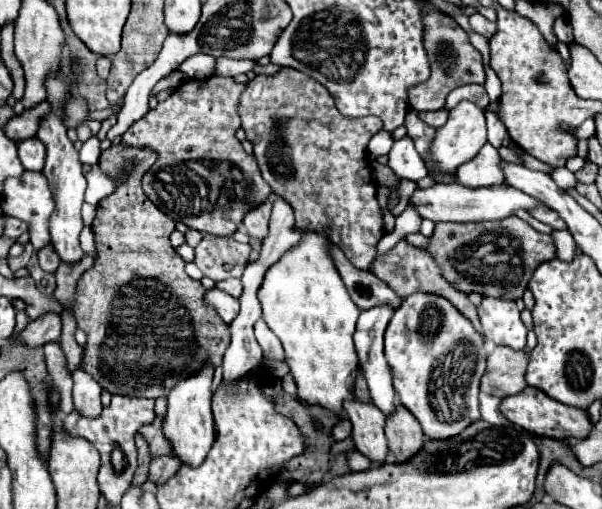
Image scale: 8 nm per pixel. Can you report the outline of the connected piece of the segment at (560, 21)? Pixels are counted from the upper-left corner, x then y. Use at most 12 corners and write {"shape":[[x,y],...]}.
{"shape":[[565,18],[553,24],[555,36],[565,44],[573,42],[573,30]]}

